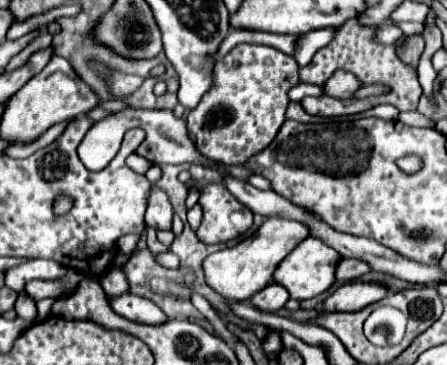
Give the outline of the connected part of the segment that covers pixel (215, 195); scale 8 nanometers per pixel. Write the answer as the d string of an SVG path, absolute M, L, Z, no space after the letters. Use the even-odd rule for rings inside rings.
M204 185L198 205L202 207L202 223L196 231L202 243L226 243L244 235L252 225L252 209L236 201L226 185Z

